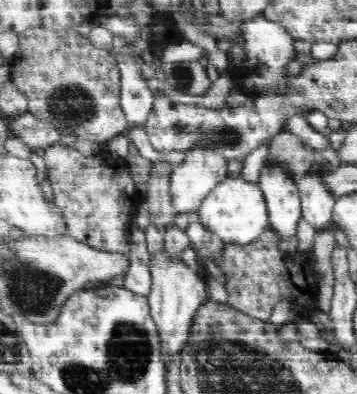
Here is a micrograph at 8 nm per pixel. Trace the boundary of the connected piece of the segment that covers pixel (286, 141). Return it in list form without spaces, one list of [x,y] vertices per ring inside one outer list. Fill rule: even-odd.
[[[282,131],[270,141],[266,166],[284,170],[292,182],[298,183],[317,161],[316,153],[302,139]]]

